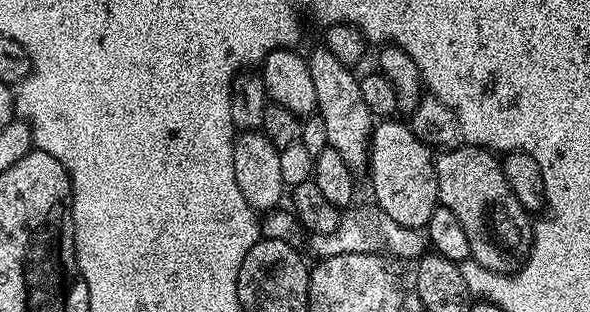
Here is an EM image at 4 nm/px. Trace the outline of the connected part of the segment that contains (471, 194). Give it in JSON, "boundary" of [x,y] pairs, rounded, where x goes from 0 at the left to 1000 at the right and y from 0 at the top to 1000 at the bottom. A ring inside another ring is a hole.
{"boundary":[[[785,458],[773,478],[747,481],[736,506],[736,545],[744,647],[780,702],[793,750],[798,827],[836,875],[871,875],[898,817],[905,708],[881,638],[868,625],[846,506],[832,481]]]}

